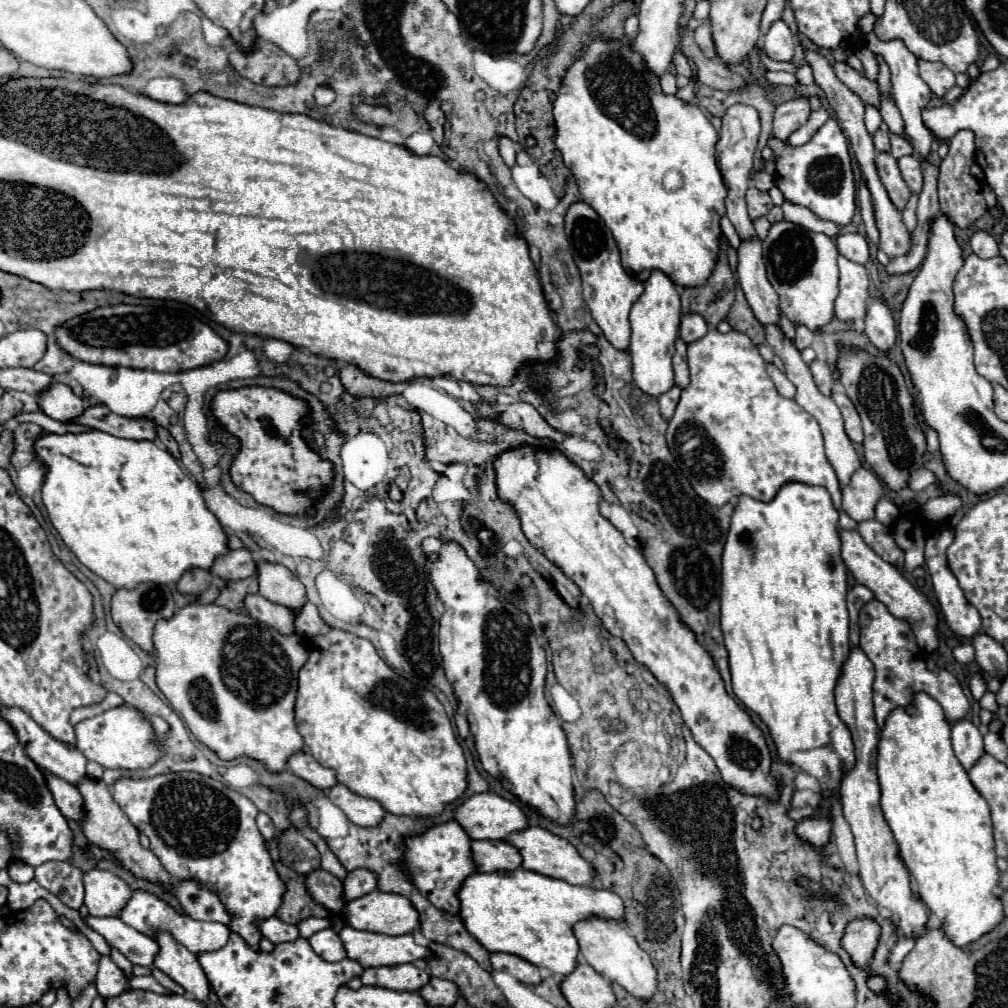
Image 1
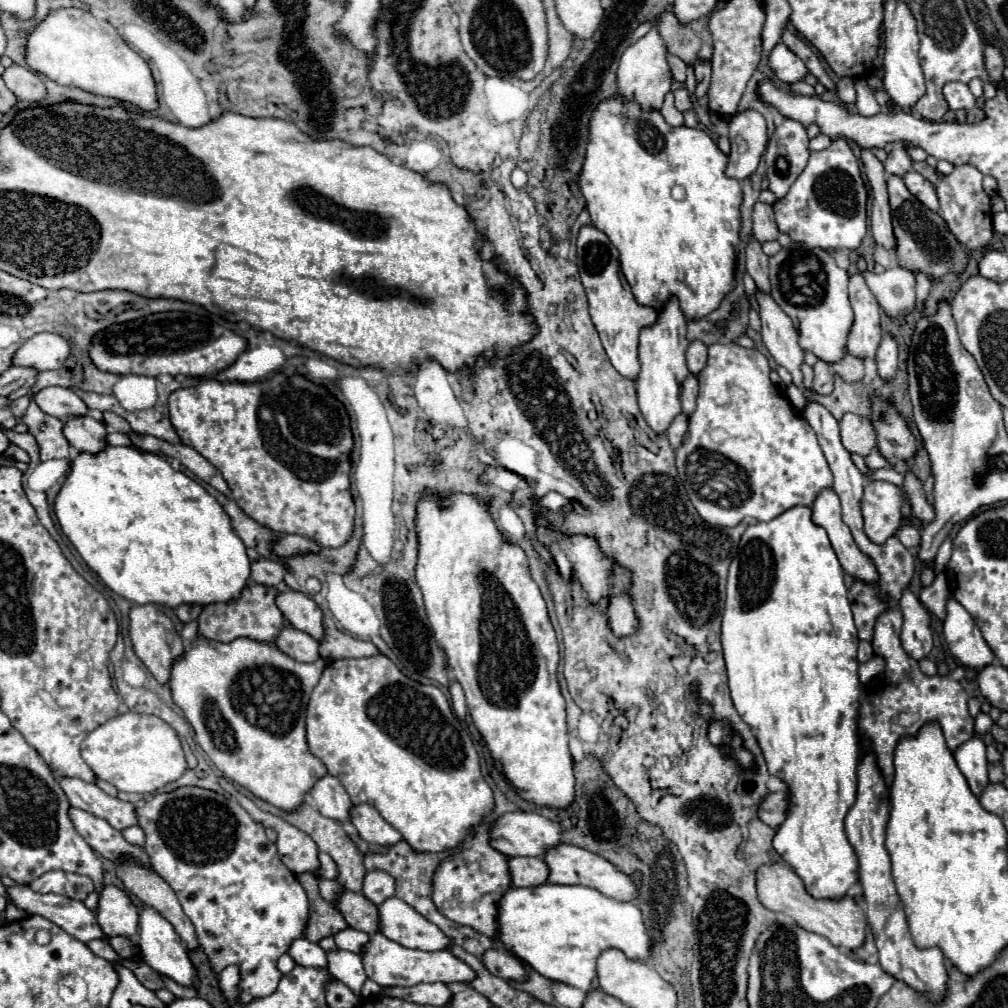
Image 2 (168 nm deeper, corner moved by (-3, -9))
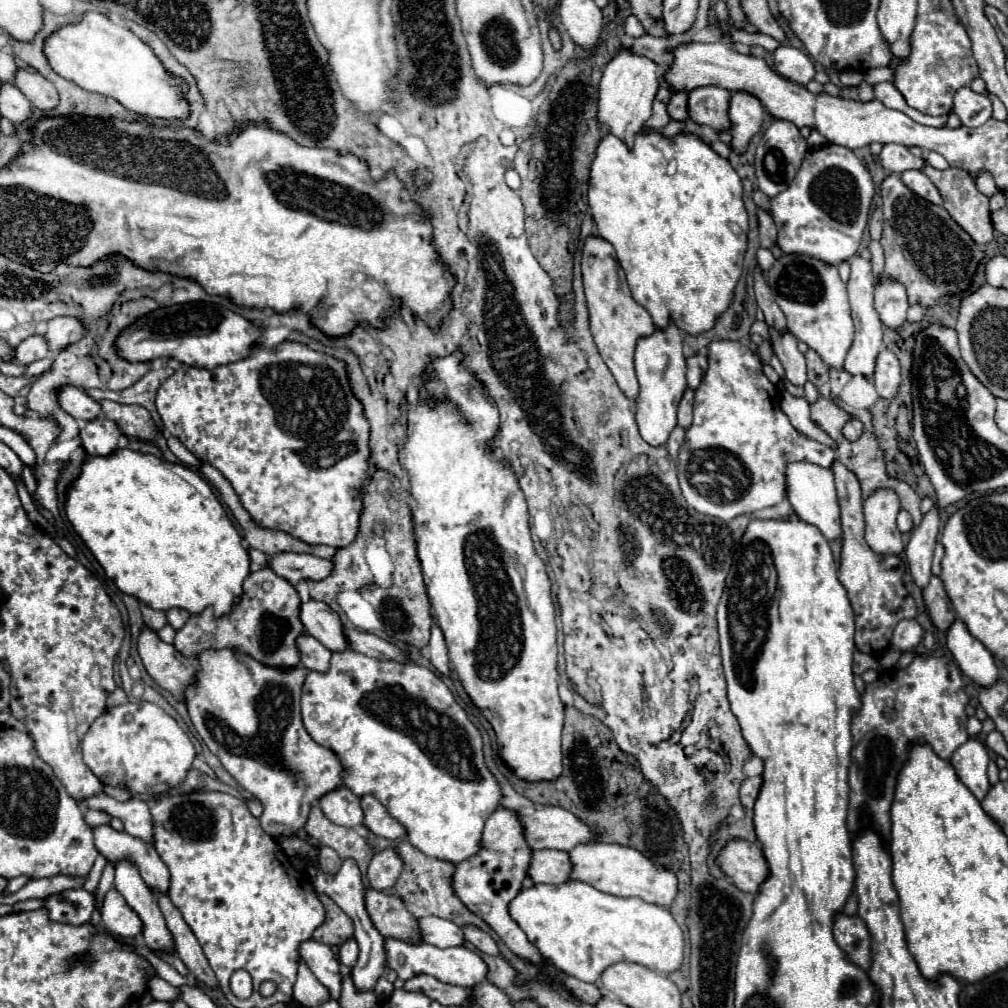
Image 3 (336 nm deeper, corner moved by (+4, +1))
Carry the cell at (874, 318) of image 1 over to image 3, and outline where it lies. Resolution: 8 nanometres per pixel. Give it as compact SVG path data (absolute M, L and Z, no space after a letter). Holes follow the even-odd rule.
M883 350L877 356L877 368L875 368L875 388L881 398L893 400L897 396L901 384L899 374L899 360L891 350Z

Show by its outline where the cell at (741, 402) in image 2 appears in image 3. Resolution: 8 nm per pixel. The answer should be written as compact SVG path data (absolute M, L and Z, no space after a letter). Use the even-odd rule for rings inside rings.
M739 342L709 344L709 370L695 392L695 418L679 450L677 466L679 484L689 506L693 506L701 514L729 522L735 516L753 514L785 500L785 462L789 462L789 458L805 458L825 468L835 462L833 448L799 434L791 426L779 404L779 390L765 378L761 370L761 360L755 352Z

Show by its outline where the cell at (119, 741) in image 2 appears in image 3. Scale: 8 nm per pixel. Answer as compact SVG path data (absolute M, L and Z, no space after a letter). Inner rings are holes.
M127 702L115 708L107 708L89 728L89 732L83 738L83 762L91 768L91 772L109 786L123 788L131 794L165 794L173 786L179 786L187 772L191 770L191 764L197 756L193 742L183 732L183 728L165 714L163 708L149 702Z

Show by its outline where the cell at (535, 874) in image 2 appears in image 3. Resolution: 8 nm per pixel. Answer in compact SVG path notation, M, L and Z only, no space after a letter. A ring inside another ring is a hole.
M537 850L533 852L533 862L529 876L535 884L565 884L573 870L569 852L561 850Z

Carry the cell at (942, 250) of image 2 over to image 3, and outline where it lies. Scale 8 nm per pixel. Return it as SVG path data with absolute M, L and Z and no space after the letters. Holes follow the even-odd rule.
M891 174L883 180L881 198L885 220L881 238L885 250L885 274L905 286L909 304L931 308L939 298L963 294L971 286L985 252L943 206L917 198L899 176Z

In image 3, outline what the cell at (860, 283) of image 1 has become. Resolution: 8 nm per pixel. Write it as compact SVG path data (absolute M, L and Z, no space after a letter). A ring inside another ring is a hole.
M853 256L849 260L851 264L851 278L849 278L849 284L847 284L847 292L849 292L849 302L851 302L851 314L853 314L853 322L855 322L855 340L853 340L853 346L845 358L845 366L843 370L853 374L853 376L867 376L871 378L873 376L873 370L875 370L875 360L879 356L879 352L885 348L883 346L883 324L879 320L879 314L873 306L873 286L875 286L875 280L873 280L873 274L871 274L871 262L869 260L863 260L861 256Z

